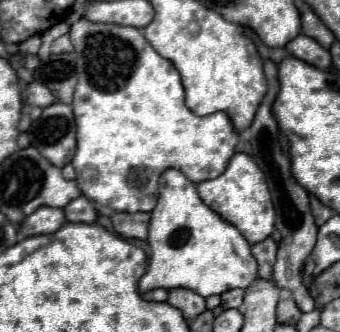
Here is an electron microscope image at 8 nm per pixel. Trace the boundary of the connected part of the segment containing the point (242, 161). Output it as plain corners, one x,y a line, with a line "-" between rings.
235,154
225,172
213,180
205,180
197,184
197,192
201,200
215,210
223,220
231,222
249,244
257,244
271,236
275,224
275,210
271,206
271,194
267,190
267,182
259,166
255,166
253,158
247,154

